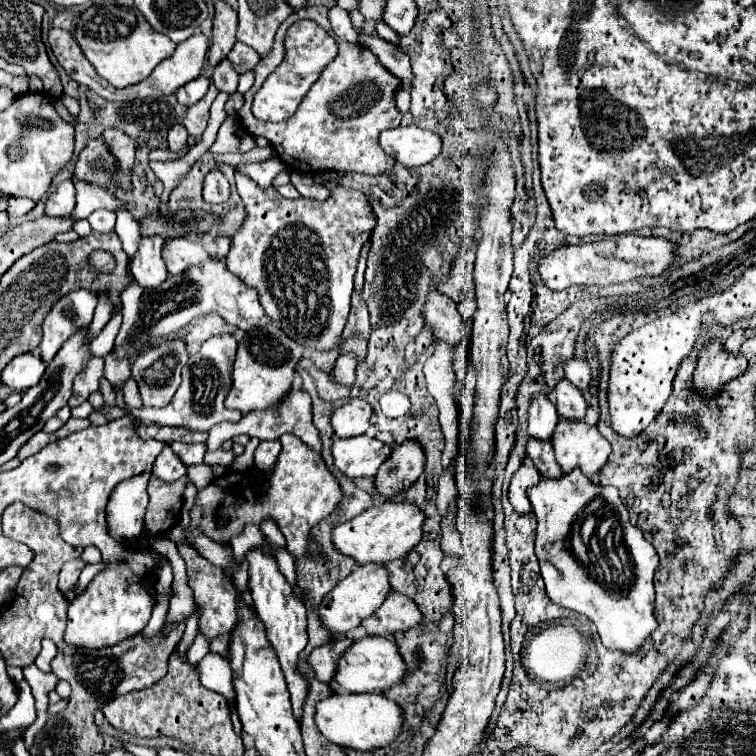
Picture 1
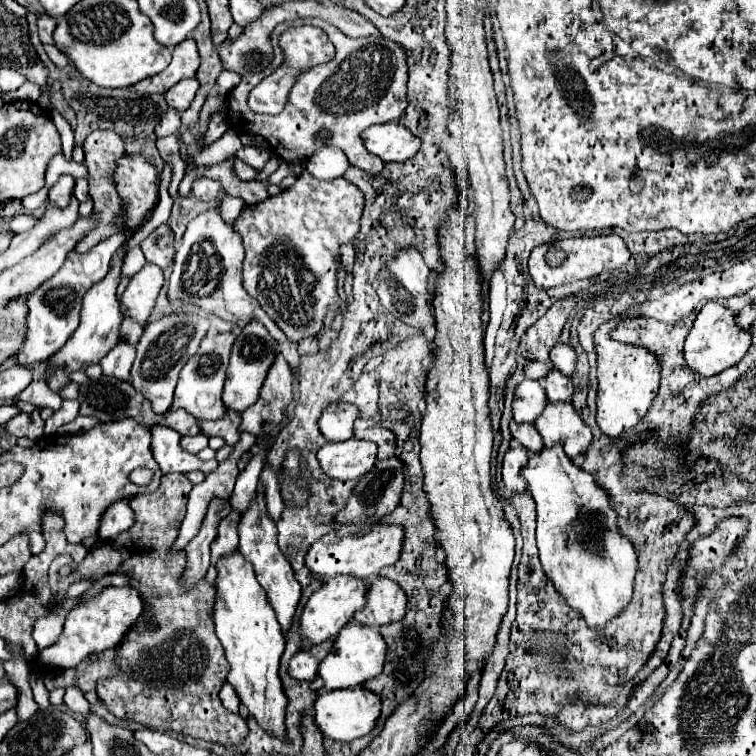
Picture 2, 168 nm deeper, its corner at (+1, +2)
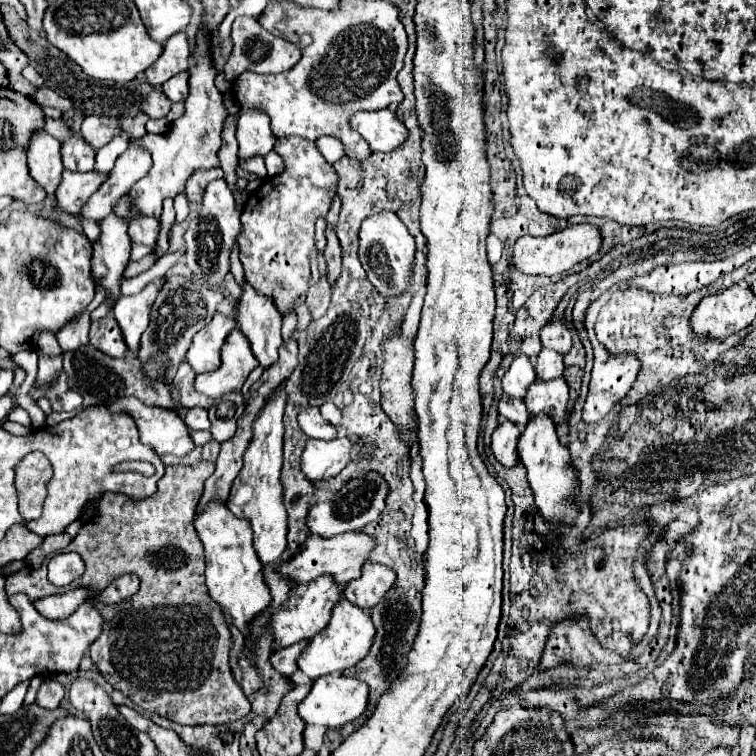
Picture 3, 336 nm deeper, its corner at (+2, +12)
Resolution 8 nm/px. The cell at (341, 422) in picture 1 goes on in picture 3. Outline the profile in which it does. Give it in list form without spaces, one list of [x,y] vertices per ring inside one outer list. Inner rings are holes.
[[[316,406],[302,410],[298,414],[298,422],[300,422],[300,428],[304,430],[304,434],[308,434],[310,438],[332,440],[338,434],[336,426],[332,426],[328,420],[324,420],[320,414],[320,408],[316,408]]]

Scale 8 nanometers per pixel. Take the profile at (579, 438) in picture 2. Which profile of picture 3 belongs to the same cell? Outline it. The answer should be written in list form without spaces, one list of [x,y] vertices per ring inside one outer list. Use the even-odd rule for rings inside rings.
[[[564,378],[542,382],[536,380],[532,388],[528,388],[524,404],[532,416],[548,414],[554,424],[568,424],[568,384]]]

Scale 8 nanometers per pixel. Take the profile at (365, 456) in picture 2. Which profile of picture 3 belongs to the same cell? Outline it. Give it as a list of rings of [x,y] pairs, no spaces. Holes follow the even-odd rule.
[[[348,438],[334,440],[308,440],[302,454],[302,470],[310,480],[328,480],[342,472],[352,460],[354,444]]]

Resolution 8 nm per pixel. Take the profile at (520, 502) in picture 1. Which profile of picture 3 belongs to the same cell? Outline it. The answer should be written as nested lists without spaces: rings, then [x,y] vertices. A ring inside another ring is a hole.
[[[504,418],[500,420],[496,432],[492,434],[492,454],[506,468],[514,468],[520,464],[518,438],[520,438],[520,428],[516,428],[516,424]]]

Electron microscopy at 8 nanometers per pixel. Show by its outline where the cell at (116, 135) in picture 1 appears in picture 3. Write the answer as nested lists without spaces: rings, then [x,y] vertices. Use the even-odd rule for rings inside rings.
[[[86,116],[82,122],[82,130],[80,130],[82,138],[94,150],[100,150],[102,146],[106,146],[118,132],[120,132],[118,120],[102,118],[102,116]]]

